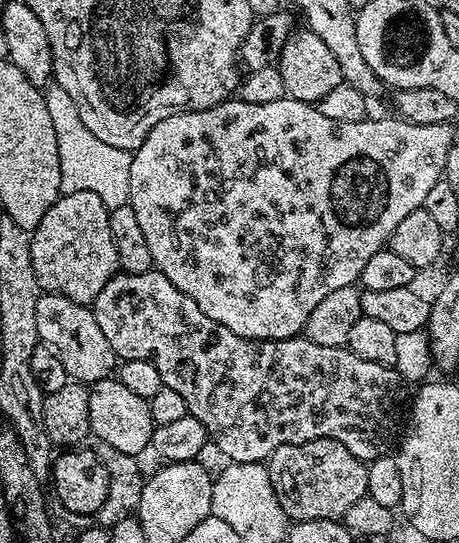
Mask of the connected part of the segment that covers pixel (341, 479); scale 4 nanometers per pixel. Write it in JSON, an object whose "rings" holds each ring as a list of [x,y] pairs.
{"rings":[[[315,438],[302,444],[284,444],[267,461],[271,486],[290,521],[311,518],[341,520],[359,498],[367,495],[367,464],[355,458],[343,442]]]}

